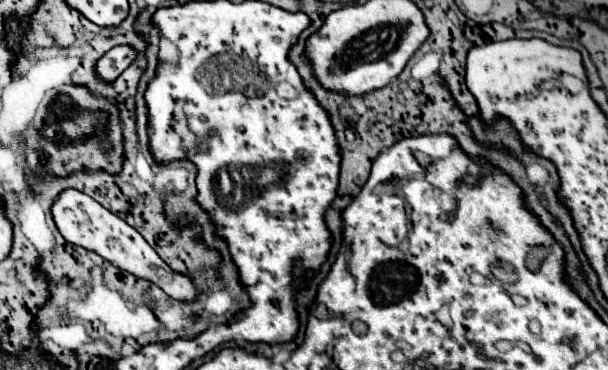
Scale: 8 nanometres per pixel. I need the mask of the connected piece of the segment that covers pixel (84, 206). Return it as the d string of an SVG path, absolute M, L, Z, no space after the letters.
M65 190L59 196L59 200L53 204L51 212L59 232L63 234L67 242L99 254L103 260L111 262L115 268L123 272L133 274L135 278L141 278L159 286L167 296L171 296L177 302L193 302L199 296L197 284L193 282L189 274L173 272L135 228L125 224L121 218L111 214L107 208L103 208L99 202L95 202L87 194L77 190Z

